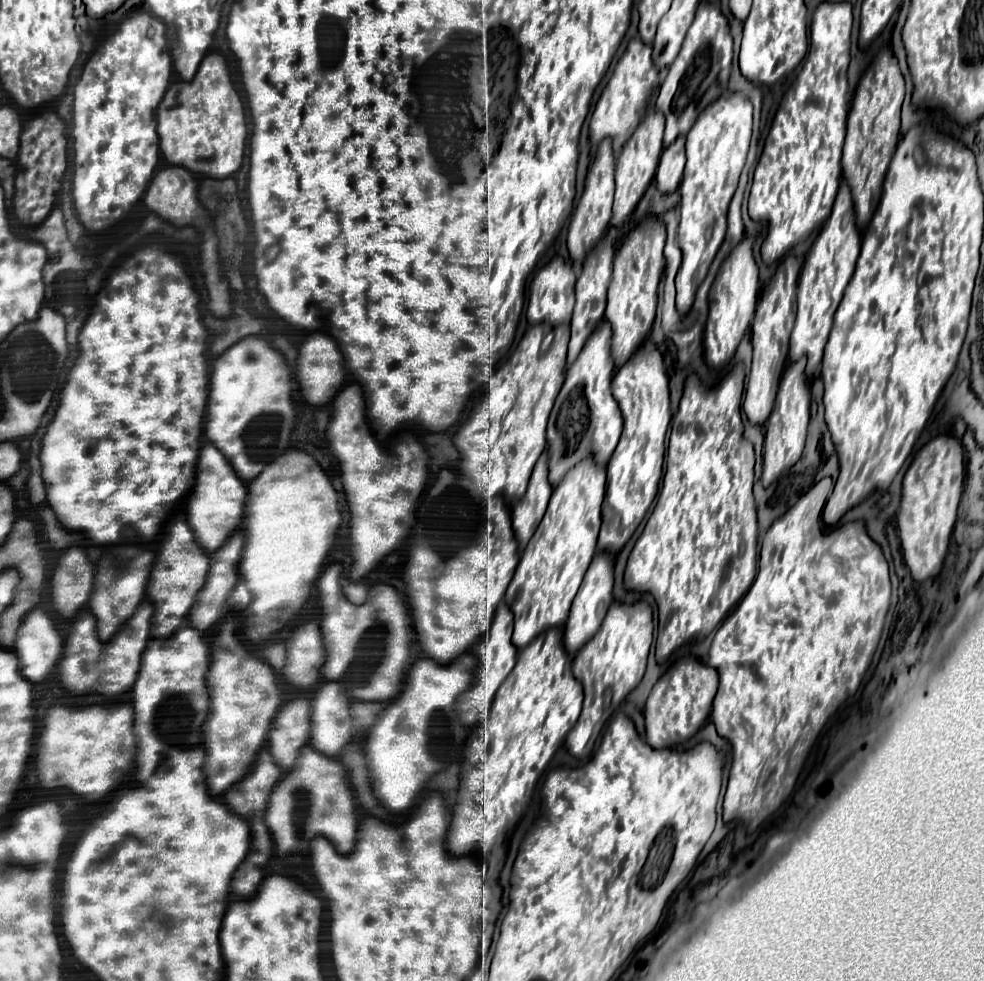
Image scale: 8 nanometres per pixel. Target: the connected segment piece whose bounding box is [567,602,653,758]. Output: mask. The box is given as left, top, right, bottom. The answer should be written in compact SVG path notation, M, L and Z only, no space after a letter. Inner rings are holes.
M613 602L613 606L609 608L609 614L605 616L605 622L601 624L601 630L579 650L579 654L573 660L573 676L583 684L583 690L585 690L581 718L567 736L567 750L573 756L587 758L593 754L595 742L605 722L609 720L613 710L617 710L619 704L627 698L627 694L641 682L645 674L651 642L653 642L651 608L645 602L637 602L631 606ZM605 690L611 690L609 706L605 706L605 700L603 700Z

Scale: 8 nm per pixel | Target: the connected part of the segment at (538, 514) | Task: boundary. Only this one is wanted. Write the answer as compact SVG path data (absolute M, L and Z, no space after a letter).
M545 452L537 460L537 466L531 474L525 496L513 506L513 512L511 512L513 532L519 542L519 552L525 550L527 542L535 534L535 530L547 510L551 492L553 492L553 488L549 486L549 480L547 480L547 452Z

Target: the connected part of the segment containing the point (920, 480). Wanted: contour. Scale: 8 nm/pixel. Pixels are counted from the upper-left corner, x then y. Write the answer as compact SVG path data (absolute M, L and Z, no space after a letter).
M937 436L929 444L925 444L913 458L903 478L903 496L899 506L901 510L897 512L897 528L903 548L903 560L909 566L913 580L917 582L937 576L943 568L949 550L949 538L957 520L963 480L963 448L953 436Z

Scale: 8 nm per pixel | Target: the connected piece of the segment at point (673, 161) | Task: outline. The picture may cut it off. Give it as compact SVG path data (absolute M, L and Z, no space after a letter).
M677 138L677 142L669 146L669 150L663 150L661 154L661 162L655 176L657 190L661 194L675 192L681 184L683 168L685 168L685 138Z

